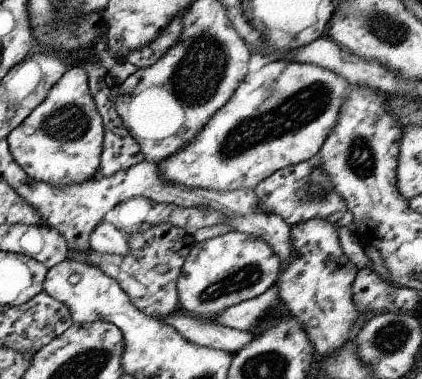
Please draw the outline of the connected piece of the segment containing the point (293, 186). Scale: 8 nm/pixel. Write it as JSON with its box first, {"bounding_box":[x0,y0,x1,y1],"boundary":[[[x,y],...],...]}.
{"bounding_box":[252,161,352,228],"boundary":[[[304,161],[286,168],[278,169],[268,175],[252,189],[257,198],[258,207],[266,214],[275,214],[284,219],[288,226],[307,221],[311,218],[327,220],[336,228],[352,223],[351,212],[346,208],[343,199],[335,192],[328,191],[323,195],[311,194],[307,197],[308,173],[313,167],[309,161]]]}

